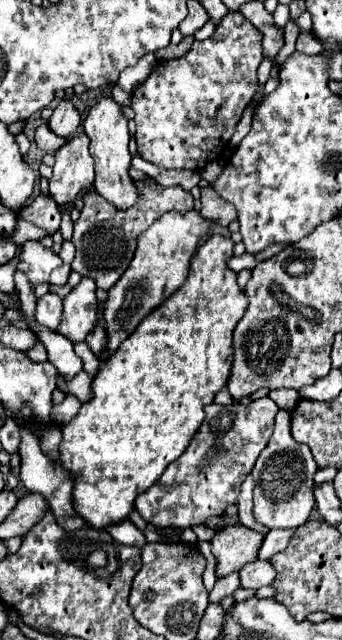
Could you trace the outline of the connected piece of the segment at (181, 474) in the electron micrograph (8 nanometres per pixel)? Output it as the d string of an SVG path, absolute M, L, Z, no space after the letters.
M265 396L249 406L233 402L229 406L209 404L205 420L191 438L187 450L171 462L161 478L139 494L135 508L141 518L157 530L163 528L193 528L205 524L213 516L223 516L227 506L237 504L243 480L255 466L259 452L267 446L273 432L277 404Z

